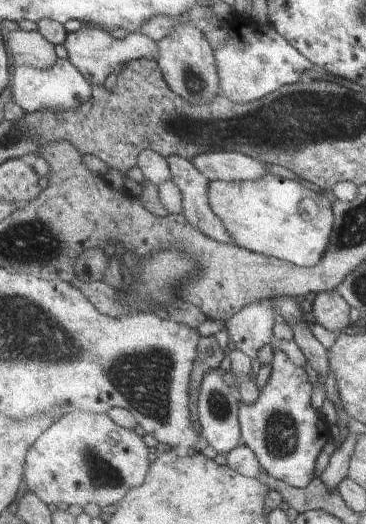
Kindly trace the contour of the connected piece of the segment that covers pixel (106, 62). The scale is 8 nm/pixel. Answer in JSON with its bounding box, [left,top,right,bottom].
[64,25,158,87]

